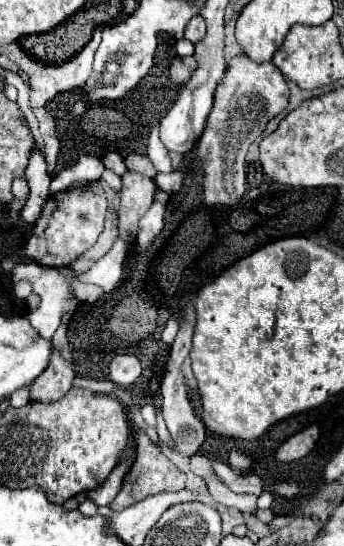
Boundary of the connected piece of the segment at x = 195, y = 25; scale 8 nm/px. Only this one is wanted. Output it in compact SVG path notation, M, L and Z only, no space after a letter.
M202 16L192 18L192 20L188 22L186 30L184 30L184 38L188 38L188 40L194 42L194 44L200 42L200 40L204 38L204 34L206 34L206 22L204 22Z

